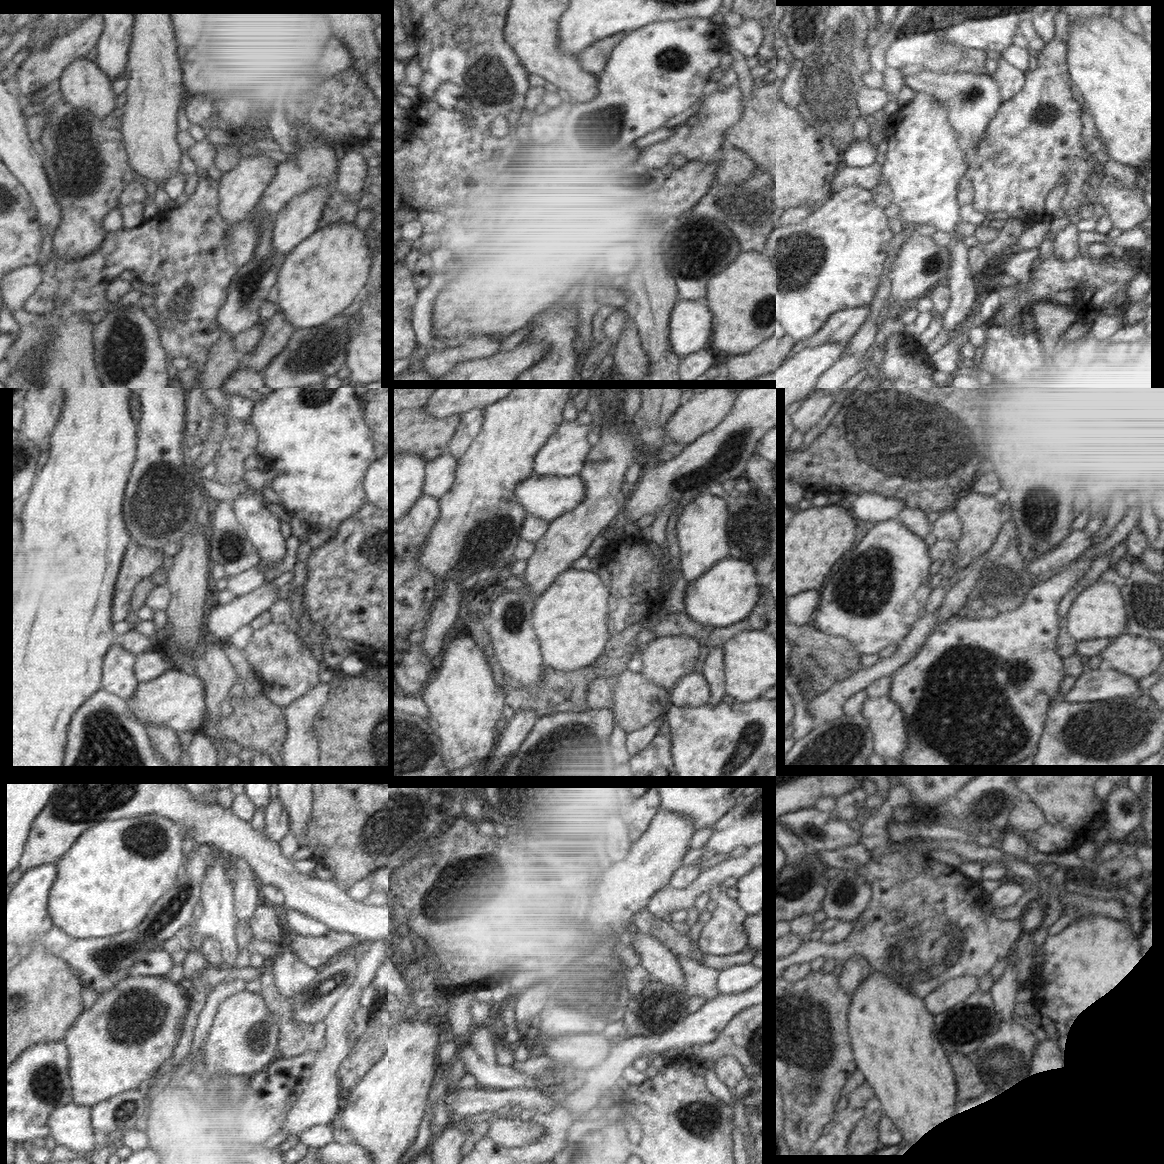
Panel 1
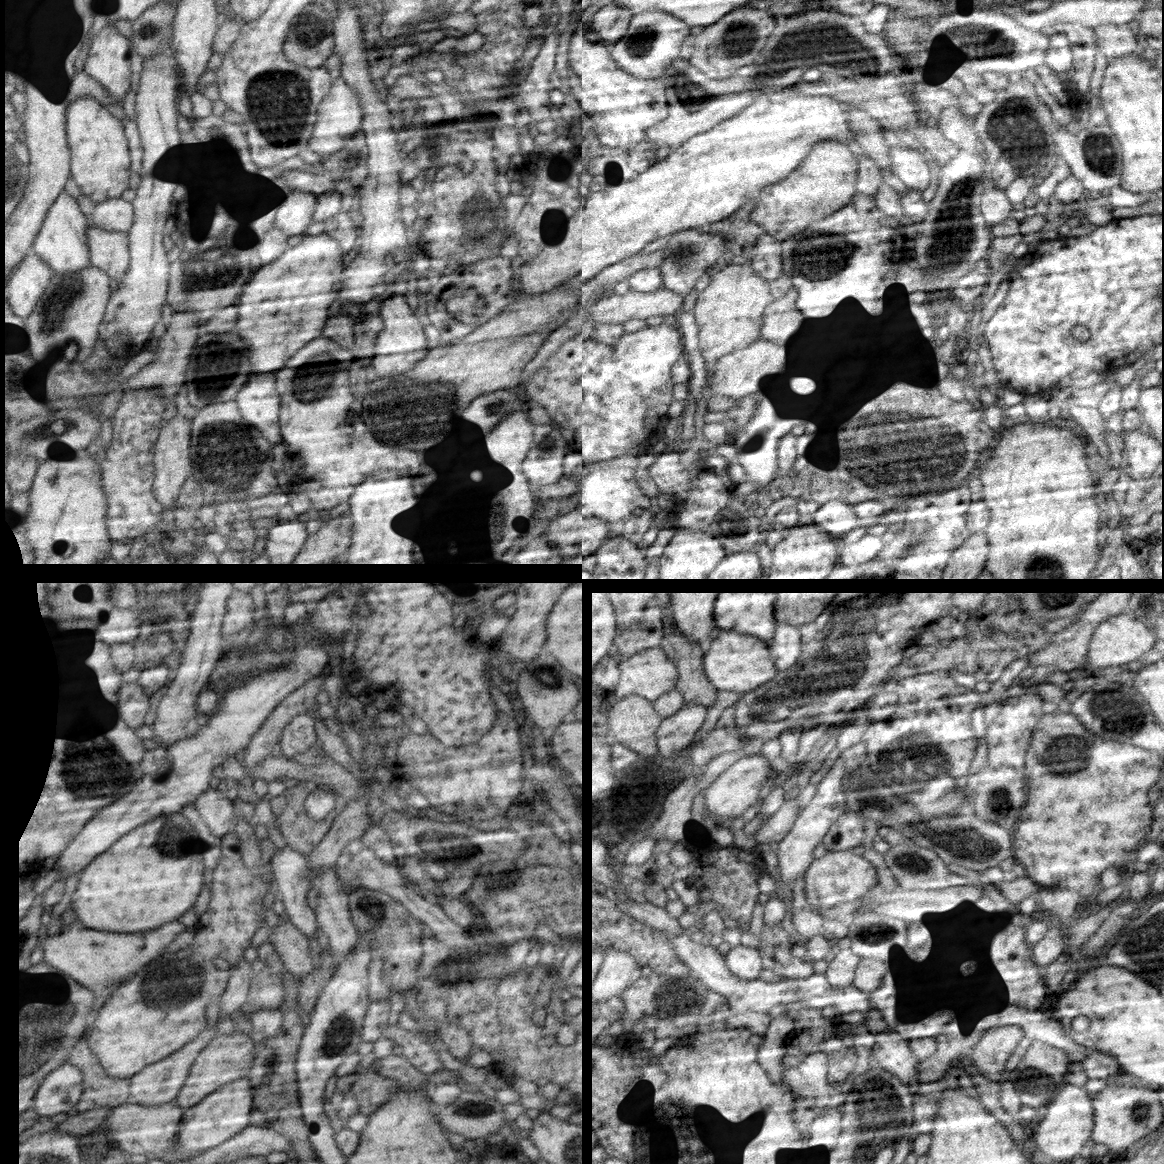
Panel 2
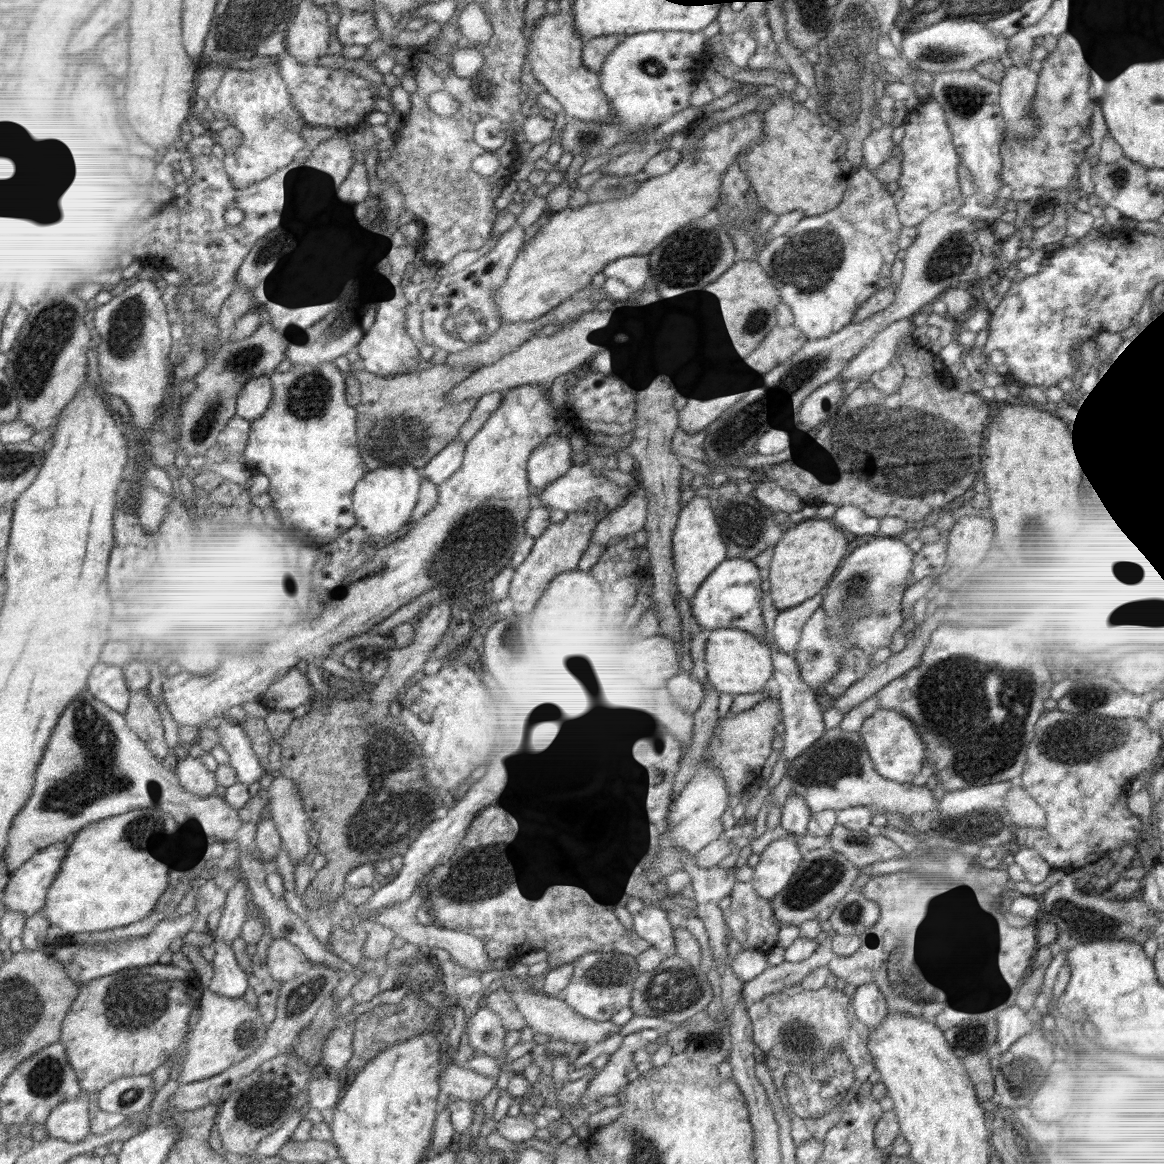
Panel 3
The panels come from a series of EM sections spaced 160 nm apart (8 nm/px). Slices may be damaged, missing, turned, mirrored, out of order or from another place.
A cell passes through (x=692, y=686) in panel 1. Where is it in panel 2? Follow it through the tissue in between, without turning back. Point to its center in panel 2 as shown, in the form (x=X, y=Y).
(x=674, y=735)

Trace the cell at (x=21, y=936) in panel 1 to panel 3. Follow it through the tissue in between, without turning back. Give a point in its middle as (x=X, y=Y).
(x=28, y=889)

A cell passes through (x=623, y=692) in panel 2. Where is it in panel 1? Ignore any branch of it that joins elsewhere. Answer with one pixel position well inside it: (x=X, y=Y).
(x=666, y=659)

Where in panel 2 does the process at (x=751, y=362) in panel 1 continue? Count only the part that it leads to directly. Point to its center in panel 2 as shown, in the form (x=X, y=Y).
(x=782, y=321)

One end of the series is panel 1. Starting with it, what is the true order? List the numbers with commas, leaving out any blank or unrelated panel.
1, 3, 2

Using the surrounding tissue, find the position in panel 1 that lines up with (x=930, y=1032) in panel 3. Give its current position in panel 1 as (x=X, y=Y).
(x=917, y=1023)

